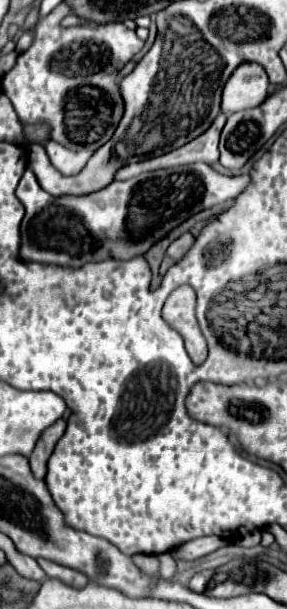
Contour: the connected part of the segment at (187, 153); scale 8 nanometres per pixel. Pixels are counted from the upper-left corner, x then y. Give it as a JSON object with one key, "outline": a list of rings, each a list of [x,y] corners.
{"outline":[[[220,114],[214,120],[212,128],[208,128],[208,132],[204,132],[204,136],[198,136],[196,140],[184,144],[184,148],[172,150],[172,152],[162,154],[158,158],[144,160],[140,164],[128,164],[120,170],[120,176],[116,176],[116,180],[126,180],[126,178],[138,176],[138,174],[148,172],[148,170],[184,166],[184,164],[194,164],[194,162],[204,162],[208,166],[214,166],[218,162],[218,138],[220,138],[220,132],[224,128],[224,122],[226,122],[226,116]]]}

